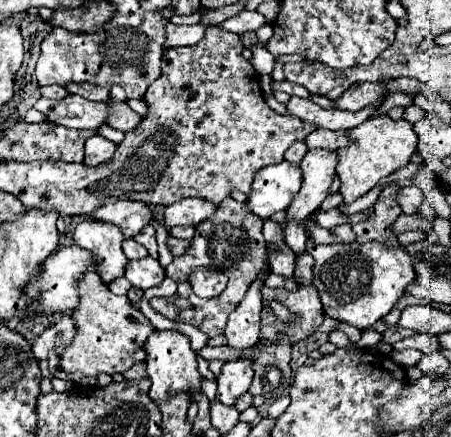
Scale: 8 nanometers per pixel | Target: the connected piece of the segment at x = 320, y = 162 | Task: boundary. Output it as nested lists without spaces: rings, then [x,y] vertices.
[[[317,149],[309,151],[303,157],[299,165],[303,173],[303,185],[287,209],[287,221],[295,217],[299,223],[303,223],[319,209],[319,201],[323,201],[327,195],[327,189],[335,175],[335,161],[335,153],[319,153]]]

